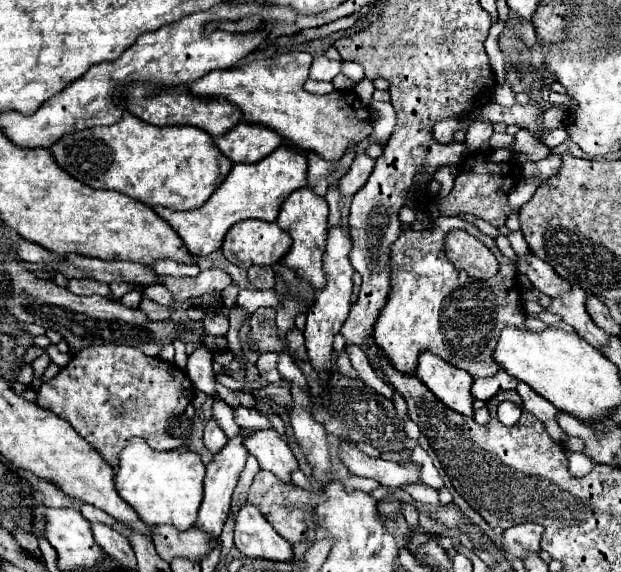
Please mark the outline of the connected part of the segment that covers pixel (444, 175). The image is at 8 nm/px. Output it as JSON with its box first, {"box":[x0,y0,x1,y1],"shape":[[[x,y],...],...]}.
{"box":[436,166,454,197],"shape":[[[448,166],[440,168],[440,172],[436,172],[436,180],[442,184],[438,197],[446,197],[452,190],[452,184],[454,184],[454,176],[450,174],[450,168]]]}

